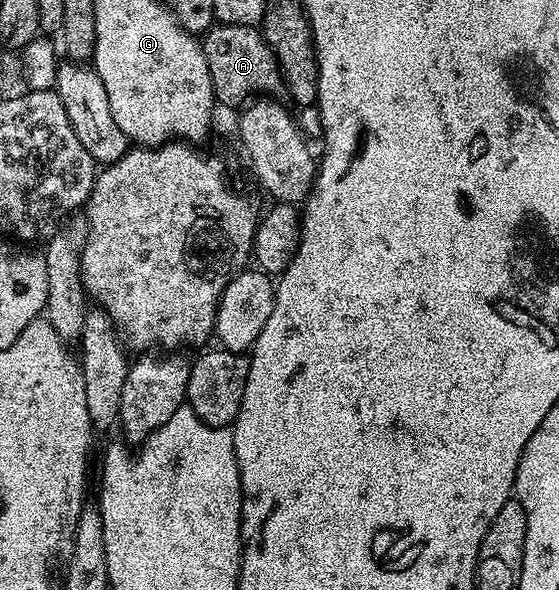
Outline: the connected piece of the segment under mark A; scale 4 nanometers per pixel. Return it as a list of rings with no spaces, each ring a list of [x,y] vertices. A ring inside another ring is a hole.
[[[215,23],[201,38],[201,43],[204,59],[208,59],[208,75],[212,75],[214,99],[219,106],[241,106],[255,95],[274,95],[278,88],[283,88],[277,55],[255,26]]]

